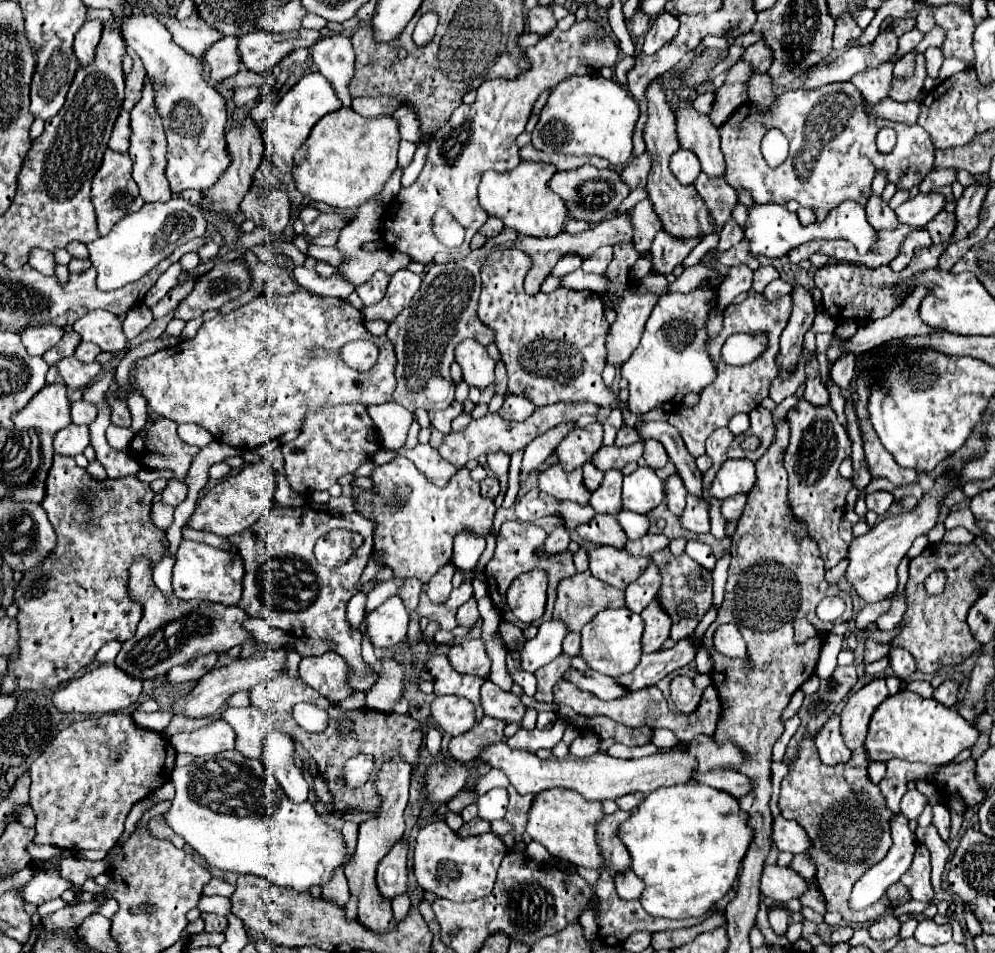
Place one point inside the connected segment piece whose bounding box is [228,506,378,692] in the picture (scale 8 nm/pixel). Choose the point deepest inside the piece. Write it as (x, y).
(284, 584)

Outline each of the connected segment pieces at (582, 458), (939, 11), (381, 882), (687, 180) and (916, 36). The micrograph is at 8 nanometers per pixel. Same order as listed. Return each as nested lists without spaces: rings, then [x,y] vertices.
[[[594,422],[586,428],[576,428],[570,432],[556,448],[558,460],[566,472],[586,464],[602,446],[602,424]]]
[[[946,4],[946,6],[934,6],[934,18],[936,24],[940,24],[946,30],[946,42],[942,46],[944,56],[956,56],[968,62],[968,66],[974,62],[974,50],[972,50],[972,32],[974,32],[974,20],[970,10],[958,6],[958,4]]]
[[[402,840],[394,844],[394,848],[382,858],[378,866],[378,888],[382,896],[392,900],[398,894],[406,892],[406,854],[408,854],[408,842]]]
[[[678,150],[678,152],[674,152],[674,156],[670,160],[670,170],[678,178],[680,184],[694,184],[694,180],[700,174],[700,164],[698,164],[698,158],[694,156],[694,152]]]
[[[910,30],[904,36],[900,36],[900,40],[898,40],[898,58],[908,54],[910,50],[914,50],[920,44],[922,38],[924,38],[924,34],[920,30]]]

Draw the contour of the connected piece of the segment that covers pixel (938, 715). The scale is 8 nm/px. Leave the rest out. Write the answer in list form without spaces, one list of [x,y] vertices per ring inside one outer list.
[[[902,690],[894,696],[888,696],[872,714],[866,736],[866,752],[870,754],[870,760],[878,762],[900,758],[908,762],[942,766],[950,764],[962,750],[970,748],[976,738],[978,730],[972,728],[954,708],[946,708],[932,698],[922,698],[914,692]]]

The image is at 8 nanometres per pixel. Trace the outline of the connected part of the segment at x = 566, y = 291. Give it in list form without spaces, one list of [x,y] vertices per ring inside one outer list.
[[[494,250],[486,258],[486,262],[482,264],[482,294],[480,294],[480,304],[478,304],[478,318],[482,320],[482,324],[486,324],[490,330],[494,330],[494,342],[496,342],[500,354],[502,354],[502,362],[506,364],[506,372],[508,372],[508,390],[512,394],[528,398],[536,406],[546,406],[546,404],[554,404],[554,402],[566,402],[566,404],[570,404],[570,402],[578,402],[578,404],[590,402],[590,404],[596,404],[596,406],[616,404],[620,408],[622,404],[616,402],[616,396],[606,388],[606,384],[604,384],[604,380],[600,376],[602,370],[604,370],[604,364],[606,364],[606,332],[610,328],[610,324],[604,318],[604,300],[602,300],[602,294],[596,294],[592,290],[570,290],[570,288],[560,286],[552,294],[538,292],[536,296],[528,296],[524,292],[524,278],[526,278],[526,274],[528,274],[530,268],[532,268],[532,262],[530,262],[530,258],[522,250]]]

